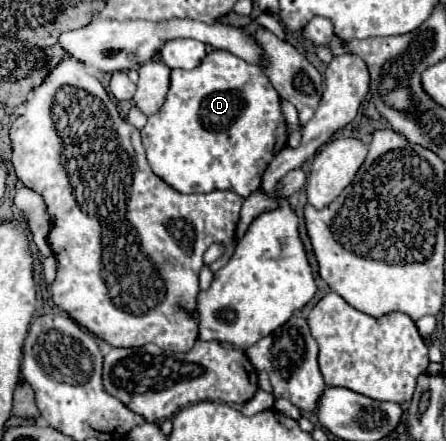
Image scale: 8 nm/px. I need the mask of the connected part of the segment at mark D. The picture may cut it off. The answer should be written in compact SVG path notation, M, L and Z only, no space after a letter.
M212 50L196 68L172 70L166 102L156 114L148 116L140 134L152 172L174 190L182 194L232 190L246 198L260 190L262 172L276 152L286 146L284 130L286 126L278 92L274 92L274 86L262 76L262 68L248 64L226 50Z

